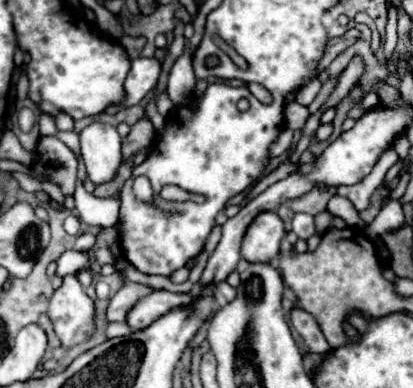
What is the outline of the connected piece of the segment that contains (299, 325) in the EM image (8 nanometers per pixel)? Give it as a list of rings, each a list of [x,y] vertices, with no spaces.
[[[294,307],[290,311],[290,321],[294,323],[294,329],[304,337],[310,351],[314,351],[314,353],[328,353],[330,351],[330,347],[328,347],[322,331],[320,331],[316,319],[310,313]]]

